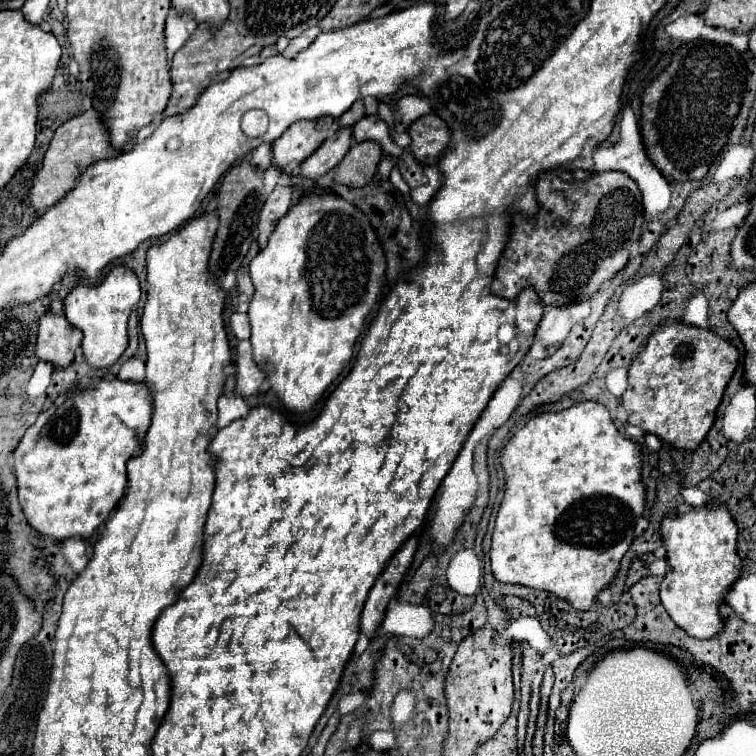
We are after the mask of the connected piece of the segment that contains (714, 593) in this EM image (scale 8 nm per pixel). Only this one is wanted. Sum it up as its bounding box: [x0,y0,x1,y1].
[661,503,743,639]

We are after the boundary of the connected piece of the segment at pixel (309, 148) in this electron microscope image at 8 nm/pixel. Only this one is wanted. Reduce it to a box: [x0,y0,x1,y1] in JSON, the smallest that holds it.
[271,115,335,171]

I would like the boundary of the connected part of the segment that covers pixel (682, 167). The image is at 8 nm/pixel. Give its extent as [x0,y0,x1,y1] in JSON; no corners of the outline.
[641,41,747,181]

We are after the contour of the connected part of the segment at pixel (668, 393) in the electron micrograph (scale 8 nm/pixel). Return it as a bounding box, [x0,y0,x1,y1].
[621,321,739,451]

